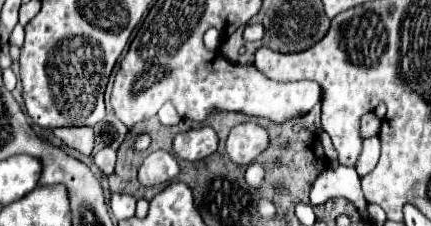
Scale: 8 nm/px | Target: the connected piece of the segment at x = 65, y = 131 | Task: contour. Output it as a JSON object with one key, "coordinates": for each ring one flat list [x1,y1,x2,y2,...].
{"coordinates":[[55,128,53,134,73,150,83,154,91,154,93,150,93,128]]}

